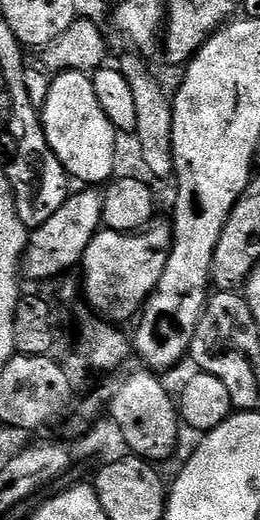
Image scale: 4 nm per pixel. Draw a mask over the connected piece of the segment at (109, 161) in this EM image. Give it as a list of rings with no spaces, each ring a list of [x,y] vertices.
[[[64,70],[56,73],[51,80],[49,96],[41,107],[41,115],[45,136],[49,140],[49,148],[61,160],[68,175],[79,184],[107,184],[112,181],[115,170],[115,137],[117,131],[114,124],[101,112],[101,104],[97,104],[97,92],[93,92],[90,77],[82,70]]]

